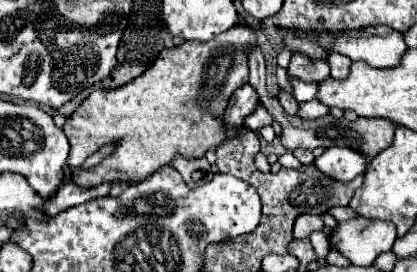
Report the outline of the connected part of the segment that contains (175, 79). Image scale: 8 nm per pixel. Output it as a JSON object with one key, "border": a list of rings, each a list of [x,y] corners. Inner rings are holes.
{"border":[[[234,26],[228,32],[212,38],[212,42],[184,42],[170,50],[164,50],[156,62],[136,80],[118,90],[94,90],[66,120],[64,134],[70,142],[68,166],[72,180],[80,188],[94,188],[102,182],[130,180],[140,182],[154,174],[158,168],[168,166],[174,156],[202,158],[208,150],[220,146],[228,138],[236,138],[240,128],[224,126],[224,110],[230,94],[248,82],[248,52],[256,44],[256,30],[250,26]],[[104,144],[116,144],[114,152],[94,168],[84,168],[84,160],[100,150]]]}

